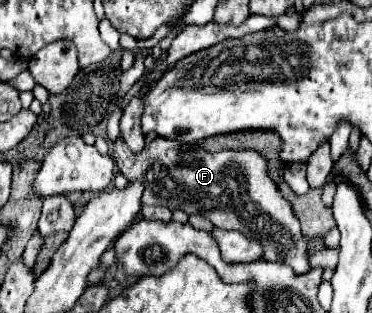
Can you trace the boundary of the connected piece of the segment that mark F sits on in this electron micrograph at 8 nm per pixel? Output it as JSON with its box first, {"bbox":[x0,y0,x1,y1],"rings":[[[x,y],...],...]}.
{"bbox":[112,138,308,274],"rings":[[[118,138],[112,148],[112,158],[118,170],[130,180],[136,178],[144,184],[144,204],[166,206],[164,180],[172,178],[180,194],[170,198],[170,208],[182,208],[184,212],[202,214],[222,230],[242,232],[246,238],[260,242],[262,260],[288,264],[294,274],[306,274],[308,262],[308,238],[304,236],[300,222],[284,198],[276,182],[270,178],[268,160],[258,150],[220,150],[210,152],[198,144],[182,144],[168,138],[156,138],[142,152],[134,154]]]}

